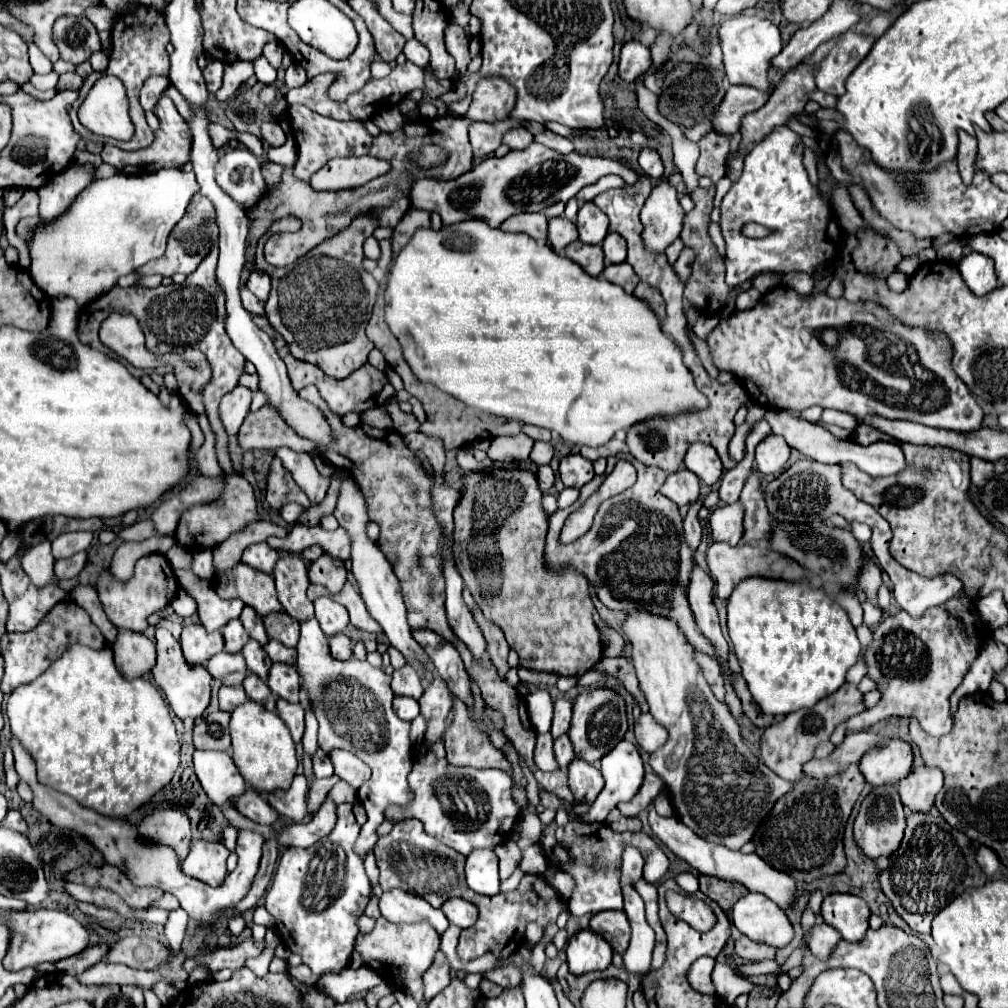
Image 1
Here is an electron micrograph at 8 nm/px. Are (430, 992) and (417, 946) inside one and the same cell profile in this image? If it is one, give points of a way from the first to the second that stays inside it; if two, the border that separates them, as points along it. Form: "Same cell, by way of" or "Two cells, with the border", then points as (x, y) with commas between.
Two cells, with the border (426, 1005), (425, 1002), (423, 1002), (423, 974), (430, 968), (430, 965), (433, 963), (434, 957), (436, 956), (436, 953), (439, 950)

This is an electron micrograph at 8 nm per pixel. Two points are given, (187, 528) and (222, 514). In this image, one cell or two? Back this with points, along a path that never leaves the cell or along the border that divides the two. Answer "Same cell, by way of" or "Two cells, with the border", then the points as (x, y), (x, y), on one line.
Same cell, by way of (205, 514)

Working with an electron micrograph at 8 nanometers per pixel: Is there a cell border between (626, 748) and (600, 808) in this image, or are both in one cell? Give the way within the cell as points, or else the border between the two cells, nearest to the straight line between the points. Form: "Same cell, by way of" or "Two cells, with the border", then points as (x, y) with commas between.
Same cell, by way of (620, 750), (622, 788)

